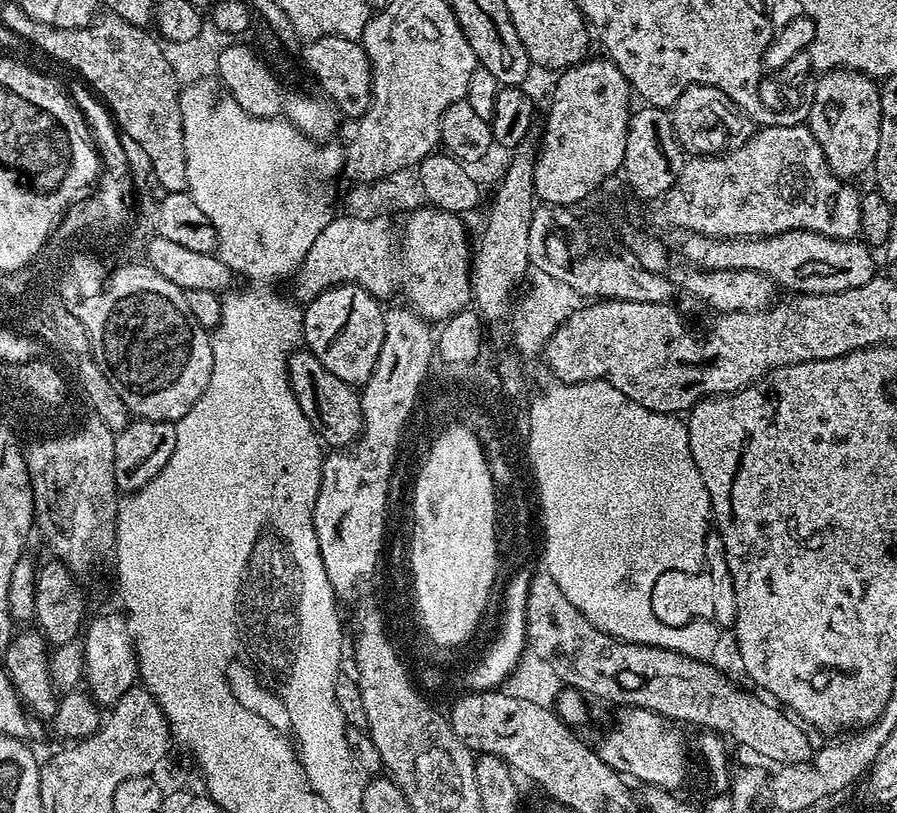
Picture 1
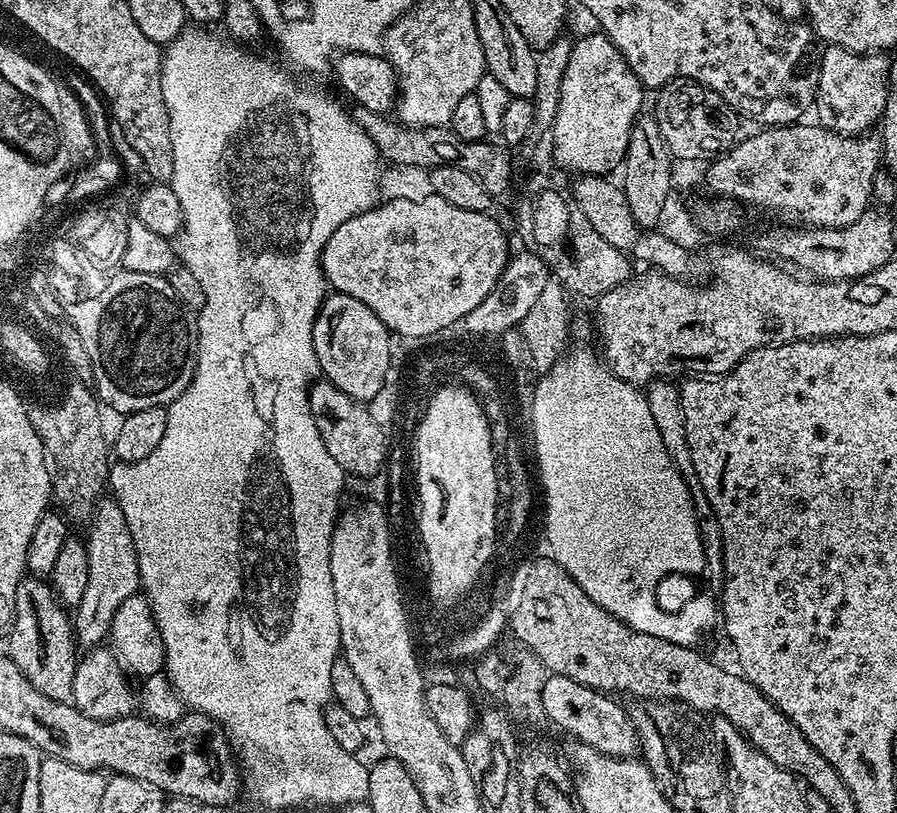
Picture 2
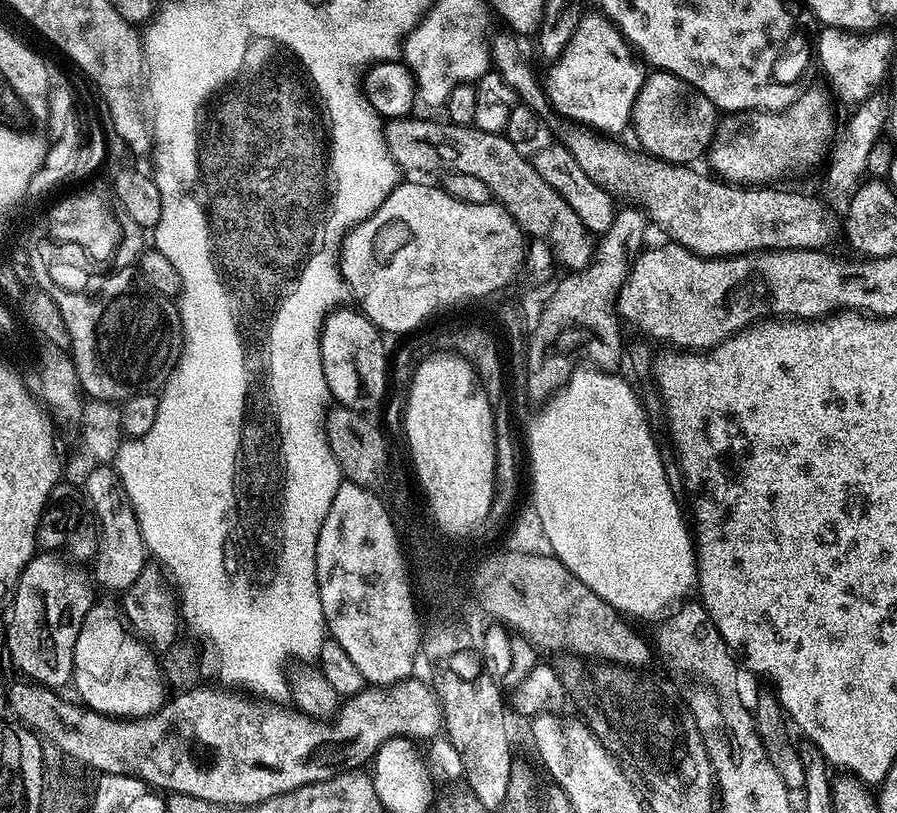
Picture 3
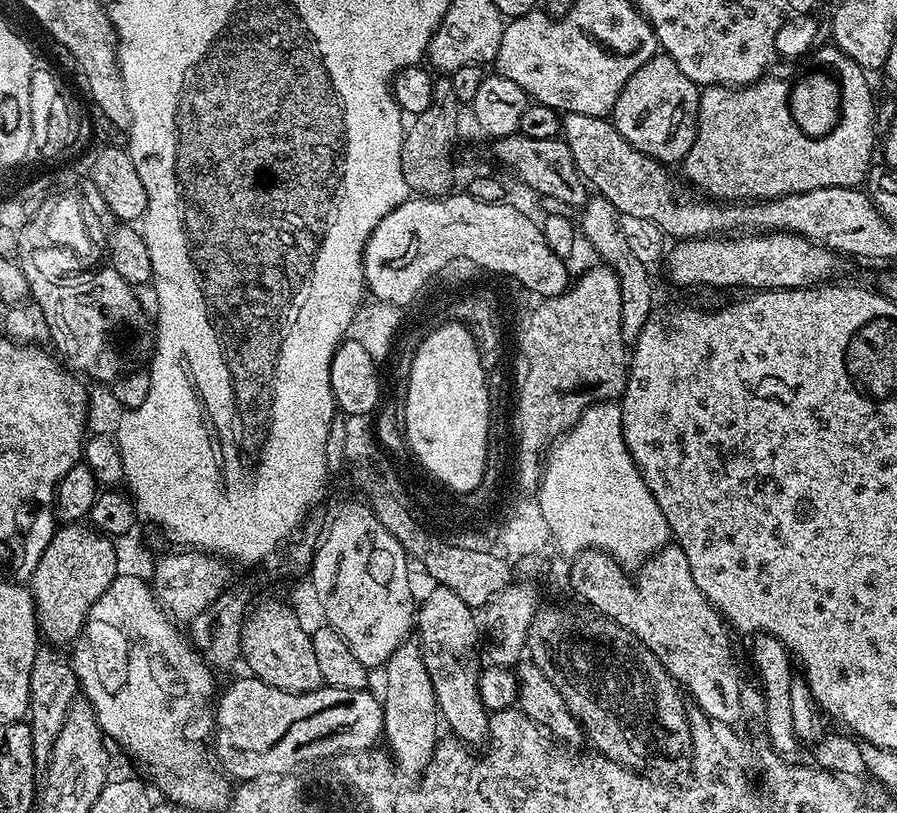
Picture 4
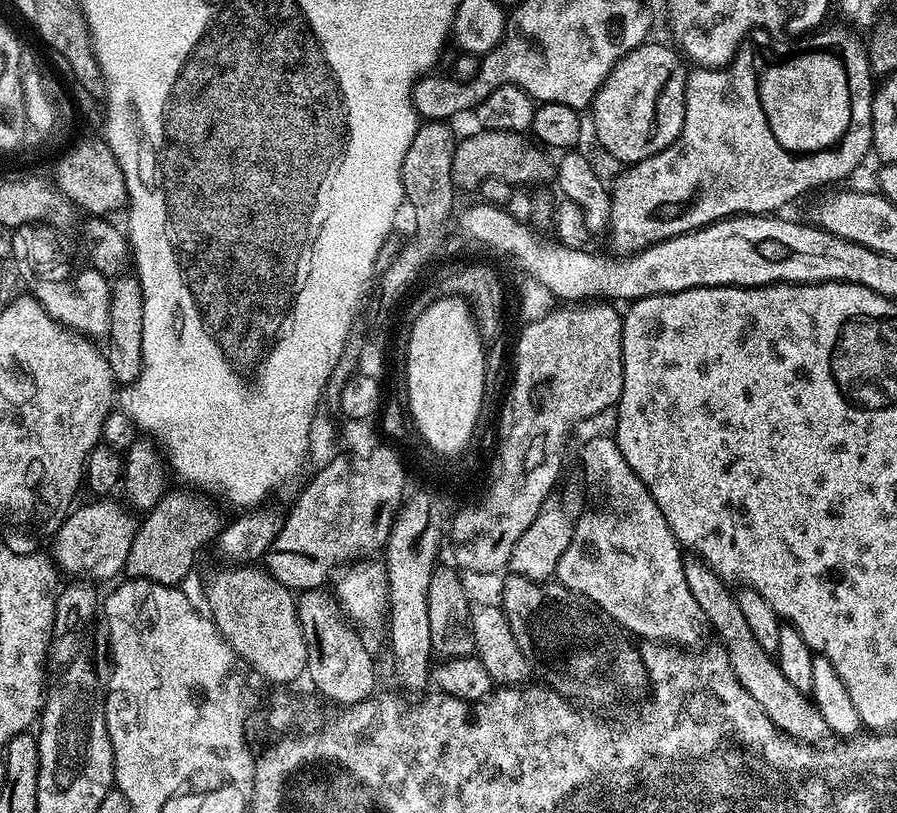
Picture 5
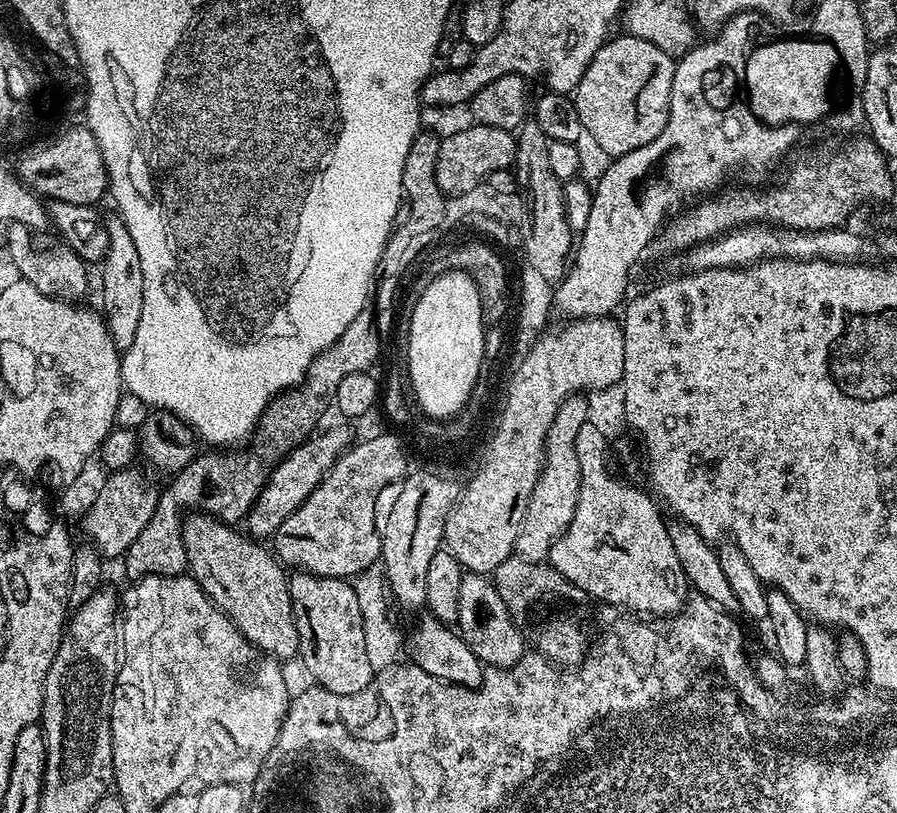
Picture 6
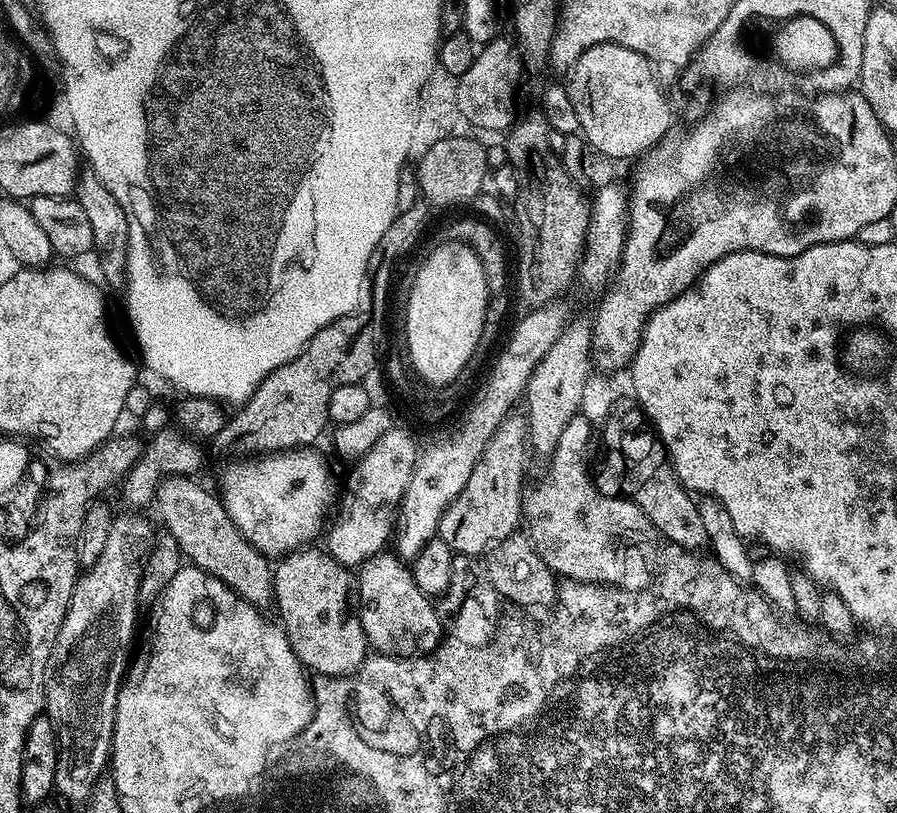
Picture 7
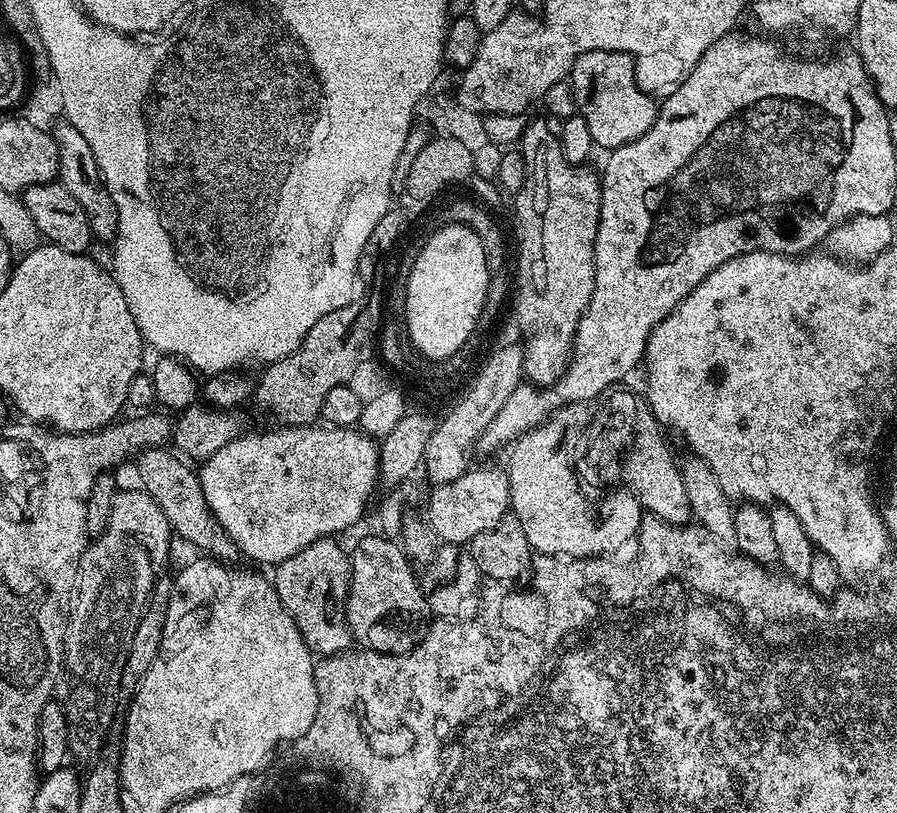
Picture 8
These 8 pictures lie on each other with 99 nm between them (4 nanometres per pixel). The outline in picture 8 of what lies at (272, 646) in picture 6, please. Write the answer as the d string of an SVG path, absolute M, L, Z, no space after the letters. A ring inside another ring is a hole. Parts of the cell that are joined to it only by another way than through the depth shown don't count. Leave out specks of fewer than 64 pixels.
M147 447L135 457L136 472L140 475L139 487L162 506L162 512L170 522L173 533L180 536L188 544L201 548L201 553L221 562L232 562L238 556L236 544L222 530L222 526L214 518L206 498L202 494L202 486L197 469L187 459L181 458L175 451L167 452L167 447Z

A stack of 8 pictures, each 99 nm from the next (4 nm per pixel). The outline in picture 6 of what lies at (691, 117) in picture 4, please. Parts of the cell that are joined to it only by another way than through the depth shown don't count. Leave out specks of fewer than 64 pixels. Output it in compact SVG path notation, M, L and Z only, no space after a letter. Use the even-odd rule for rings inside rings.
M627 34L613 35L600 47L598 54L586 66L586 74L582 74L582 82L578 82L574 99L578 106L578 118L582 118L585 133L608 155L617 158L628 151L637 150L640 146L654 141L662 134L670 114L671 82L677 61L666 50L658 50L654 42L646 42L646 38L638 38Z

